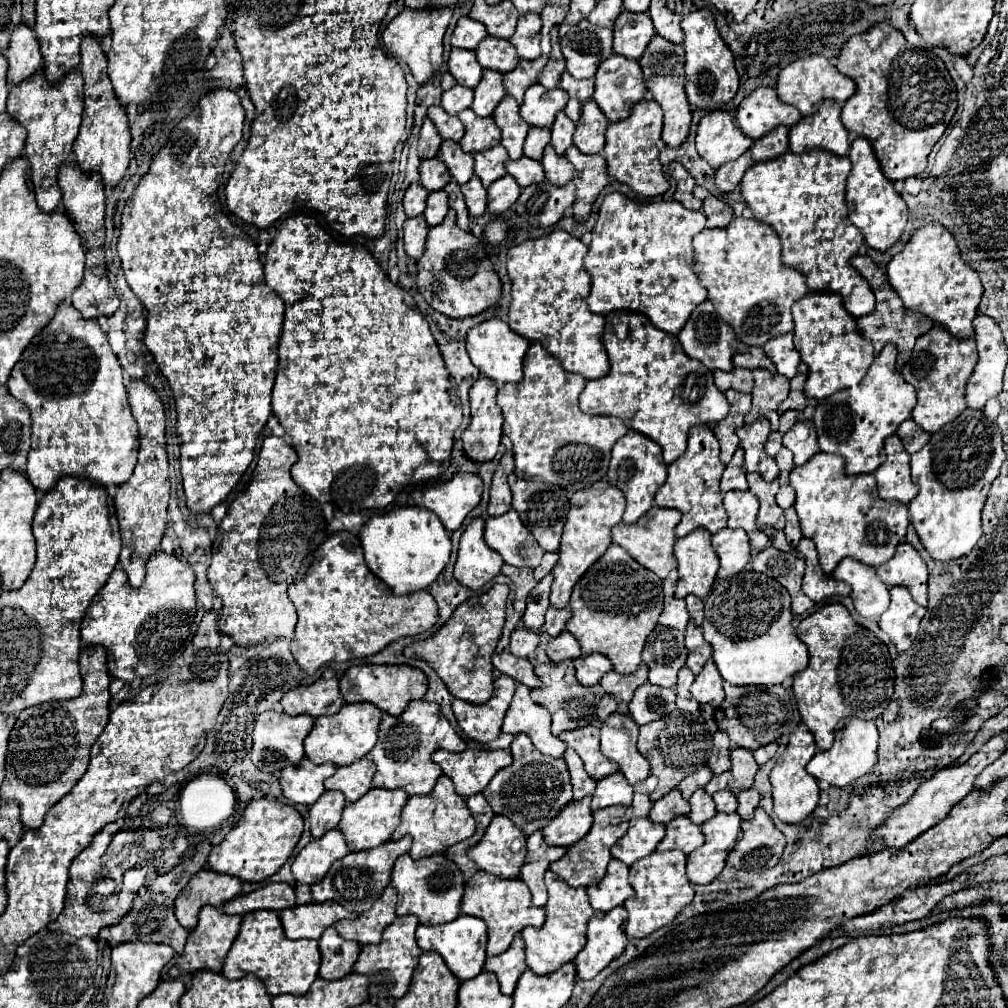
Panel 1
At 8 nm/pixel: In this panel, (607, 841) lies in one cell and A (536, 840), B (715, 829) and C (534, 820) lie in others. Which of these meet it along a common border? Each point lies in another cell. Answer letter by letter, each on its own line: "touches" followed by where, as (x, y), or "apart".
A: touches (558, 859)
B: apart
C: apart

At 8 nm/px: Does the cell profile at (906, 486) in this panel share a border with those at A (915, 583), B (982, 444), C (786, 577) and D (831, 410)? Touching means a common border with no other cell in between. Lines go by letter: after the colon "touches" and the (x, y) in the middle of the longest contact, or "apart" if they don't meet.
A: apart
B: touches (912, 480)
C: apart
D: touches (884, 452)

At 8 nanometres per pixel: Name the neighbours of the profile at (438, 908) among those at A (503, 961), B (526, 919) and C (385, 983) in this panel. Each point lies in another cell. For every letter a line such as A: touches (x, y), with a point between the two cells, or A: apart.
A: apart
B: touches (462, 895)
C: touches (412, 915)

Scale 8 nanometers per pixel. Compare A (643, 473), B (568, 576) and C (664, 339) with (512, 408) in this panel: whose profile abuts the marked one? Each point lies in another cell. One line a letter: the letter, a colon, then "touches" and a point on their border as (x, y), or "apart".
A: touches (611, 451)
B: touches (588, 486)
C: touches (597, 414)

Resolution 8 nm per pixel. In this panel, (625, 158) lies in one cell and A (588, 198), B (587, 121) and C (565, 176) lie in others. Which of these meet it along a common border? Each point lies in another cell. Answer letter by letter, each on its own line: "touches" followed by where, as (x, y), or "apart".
A: touches (606, 165)
B: touches (604, 138)
C: apart

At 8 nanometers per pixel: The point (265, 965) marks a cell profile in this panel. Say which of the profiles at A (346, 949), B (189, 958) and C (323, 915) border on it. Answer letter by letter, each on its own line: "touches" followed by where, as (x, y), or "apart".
A: touches (320, 958)
B: touches (232, 943)
C: touches (289, 937)

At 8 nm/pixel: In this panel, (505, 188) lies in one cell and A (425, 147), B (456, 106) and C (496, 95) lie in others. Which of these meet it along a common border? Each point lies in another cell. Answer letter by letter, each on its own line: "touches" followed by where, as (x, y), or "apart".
A: apart
B: apart
C: apart

